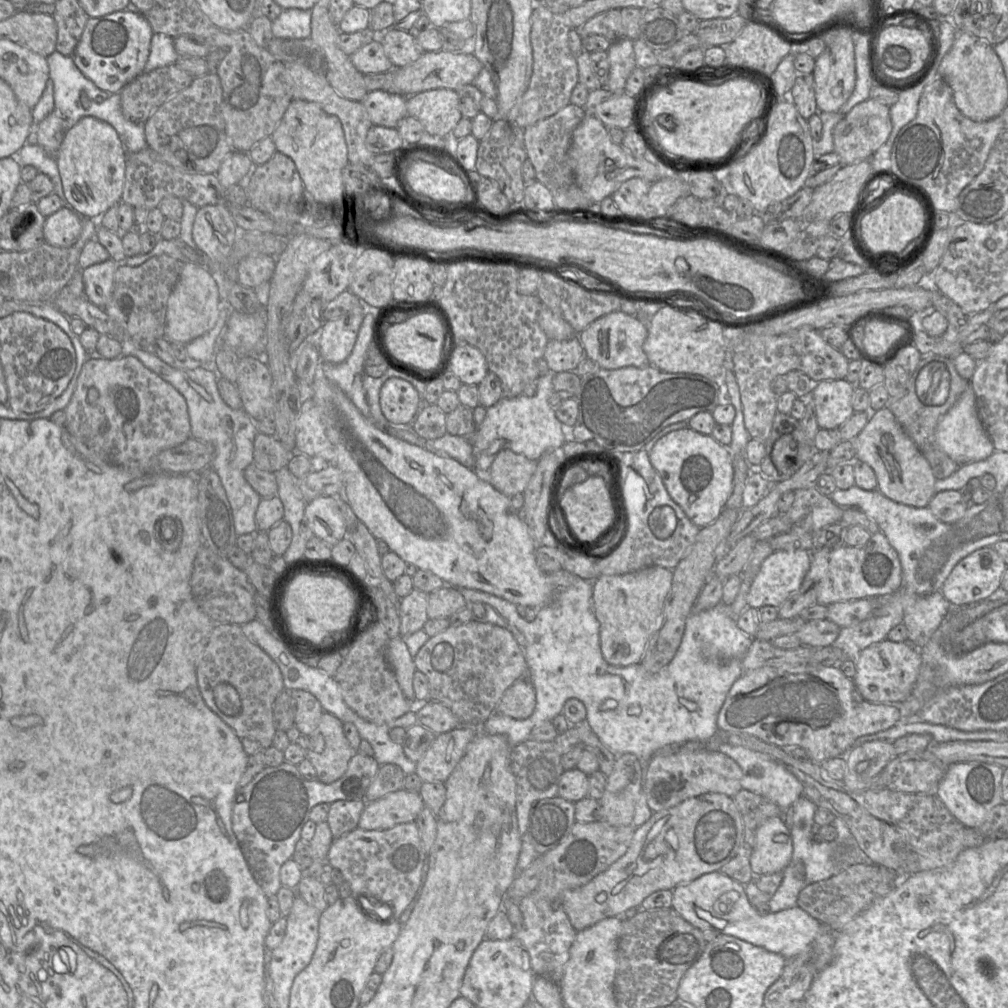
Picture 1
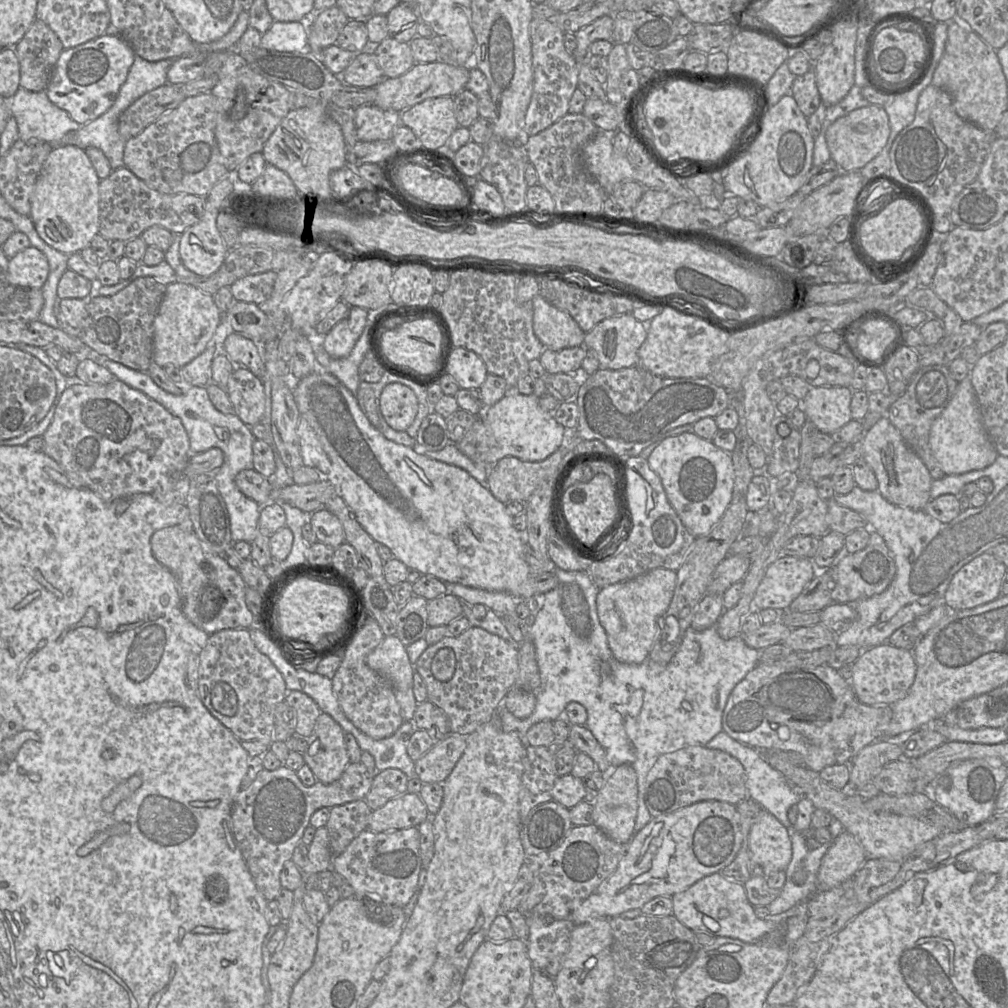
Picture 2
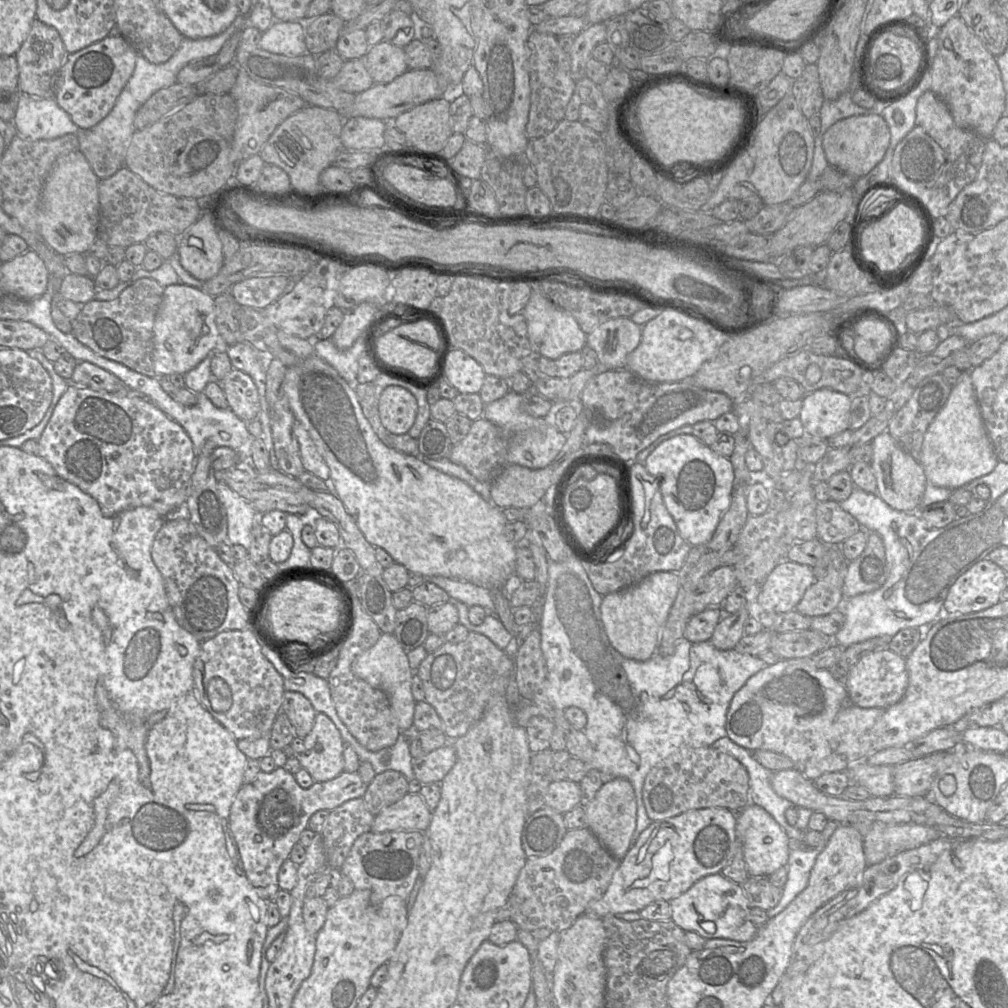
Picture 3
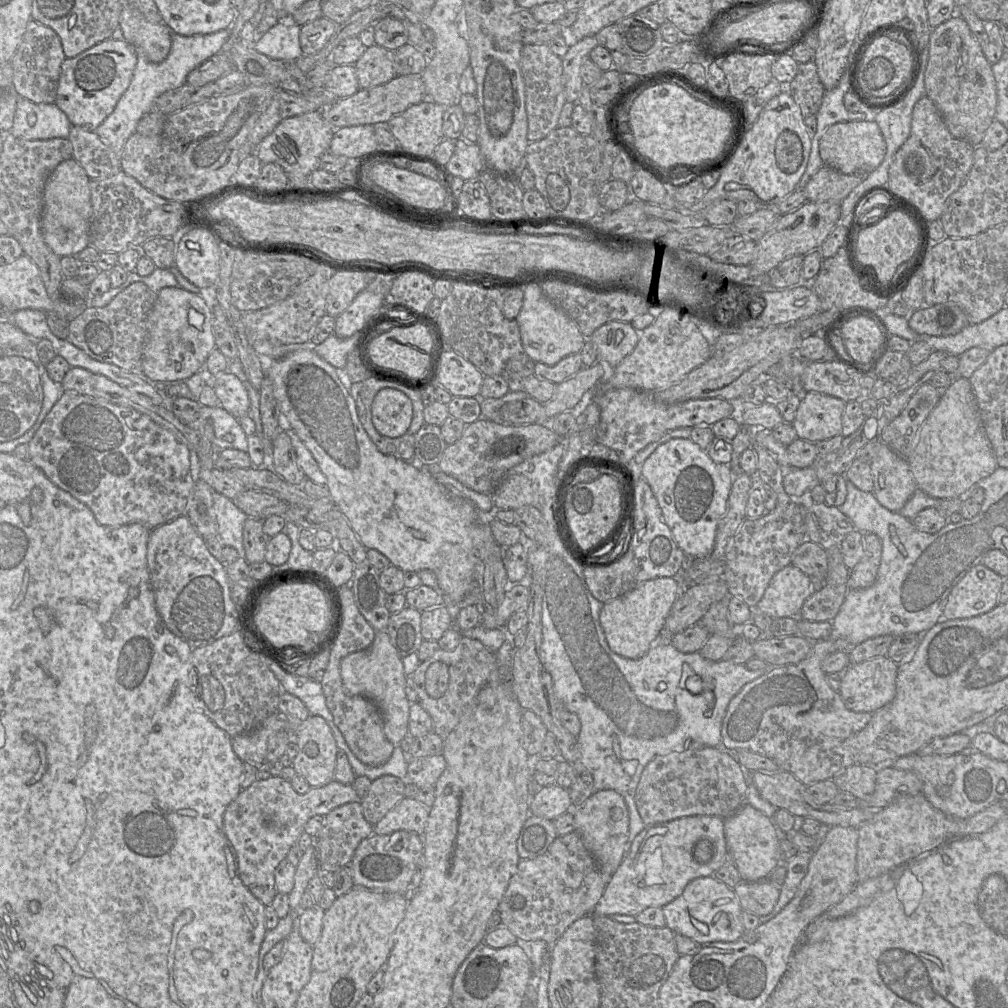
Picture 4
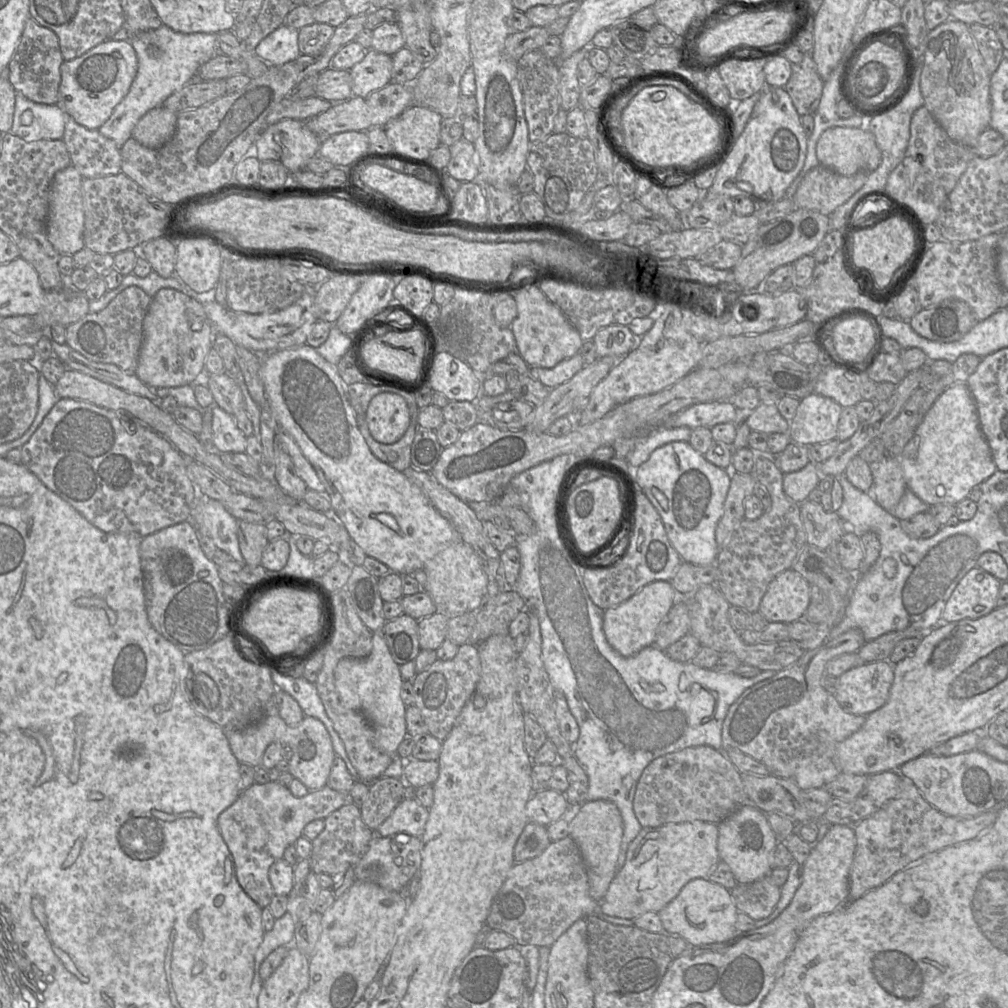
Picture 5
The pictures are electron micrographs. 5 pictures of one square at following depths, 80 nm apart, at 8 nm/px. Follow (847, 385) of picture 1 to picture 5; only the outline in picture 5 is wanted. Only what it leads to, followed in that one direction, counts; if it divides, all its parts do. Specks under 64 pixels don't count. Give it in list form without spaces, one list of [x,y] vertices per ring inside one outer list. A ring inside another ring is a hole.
[[[812,393],[800,400],[790,421],[791,440],[811,445],[837,439],[843,406],[835,400]]]

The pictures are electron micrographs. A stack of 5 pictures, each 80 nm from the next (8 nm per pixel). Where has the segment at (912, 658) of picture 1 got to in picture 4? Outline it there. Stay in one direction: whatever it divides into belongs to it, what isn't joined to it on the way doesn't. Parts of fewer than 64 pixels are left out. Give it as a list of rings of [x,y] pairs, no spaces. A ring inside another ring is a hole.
[[[887,655],[850,664],[841,679],[840,696],[854,712],[874,713],[896,695],[898,664]]]

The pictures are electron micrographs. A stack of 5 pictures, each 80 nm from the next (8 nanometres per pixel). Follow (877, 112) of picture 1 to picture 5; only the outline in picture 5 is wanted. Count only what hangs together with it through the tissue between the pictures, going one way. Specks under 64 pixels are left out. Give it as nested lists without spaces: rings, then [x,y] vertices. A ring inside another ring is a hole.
[[[851,127],[826,129],[817,142],[816,155],[822,166],[843,176],[870,173],[882,160],[872,132]]]

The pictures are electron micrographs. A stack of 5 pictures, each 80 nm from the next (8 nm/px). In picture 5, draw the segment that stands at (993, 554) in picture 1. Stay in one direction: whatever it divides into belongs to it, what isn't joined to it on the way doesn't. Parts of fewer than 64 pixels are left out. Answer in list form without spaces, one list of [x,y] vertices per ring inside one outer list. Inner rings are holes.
[[[979,567],[968,571],[949,597],[942,622],[978,619],[997,608],[1002,581]]]

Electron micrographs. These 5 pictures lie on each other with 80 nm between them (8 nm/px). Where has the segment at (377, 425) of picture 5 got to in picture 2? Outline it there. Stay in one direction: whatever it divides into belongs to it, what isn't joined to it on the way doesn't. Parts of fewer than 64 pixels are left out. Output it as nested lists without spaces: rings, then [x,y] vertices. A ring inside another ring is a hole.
[[[387,384],[380,395],[380,411],[393,430],[406,431],[418,413],[417,396],[403,384]]]

